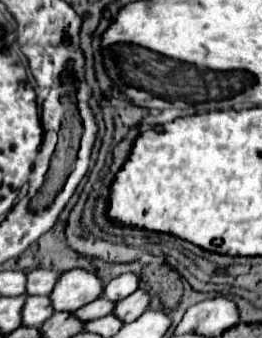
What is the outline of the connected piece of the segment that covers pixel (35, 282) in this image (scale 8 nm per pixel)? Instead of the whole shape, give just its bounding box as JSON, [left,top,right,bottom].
[27,269,61,295]

